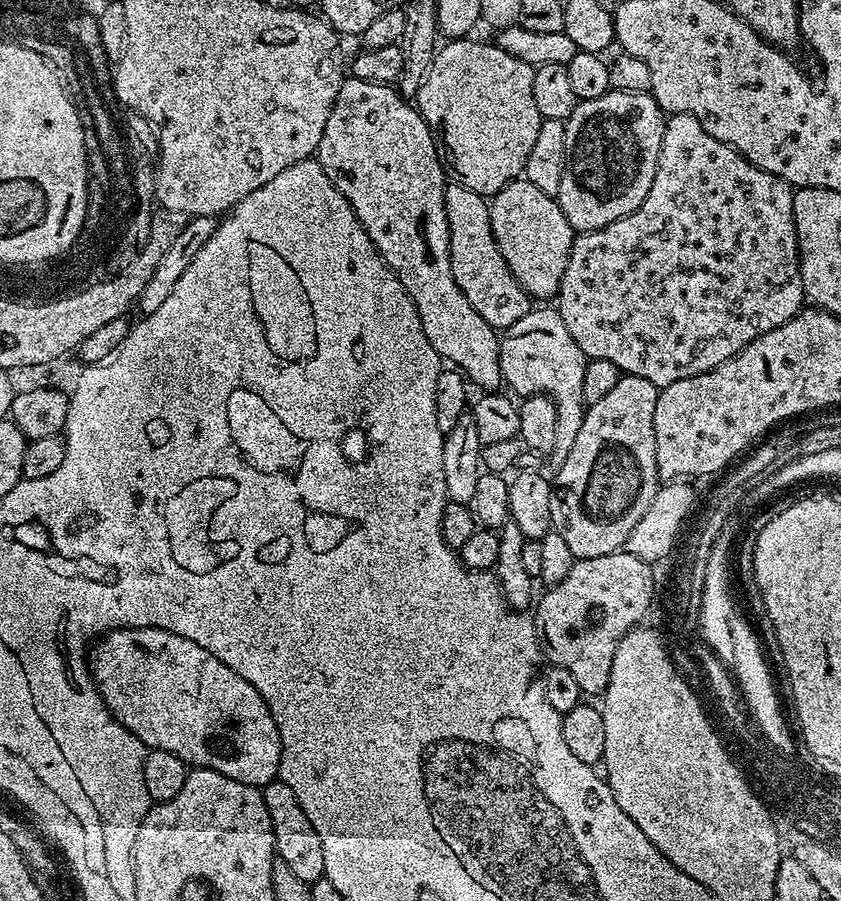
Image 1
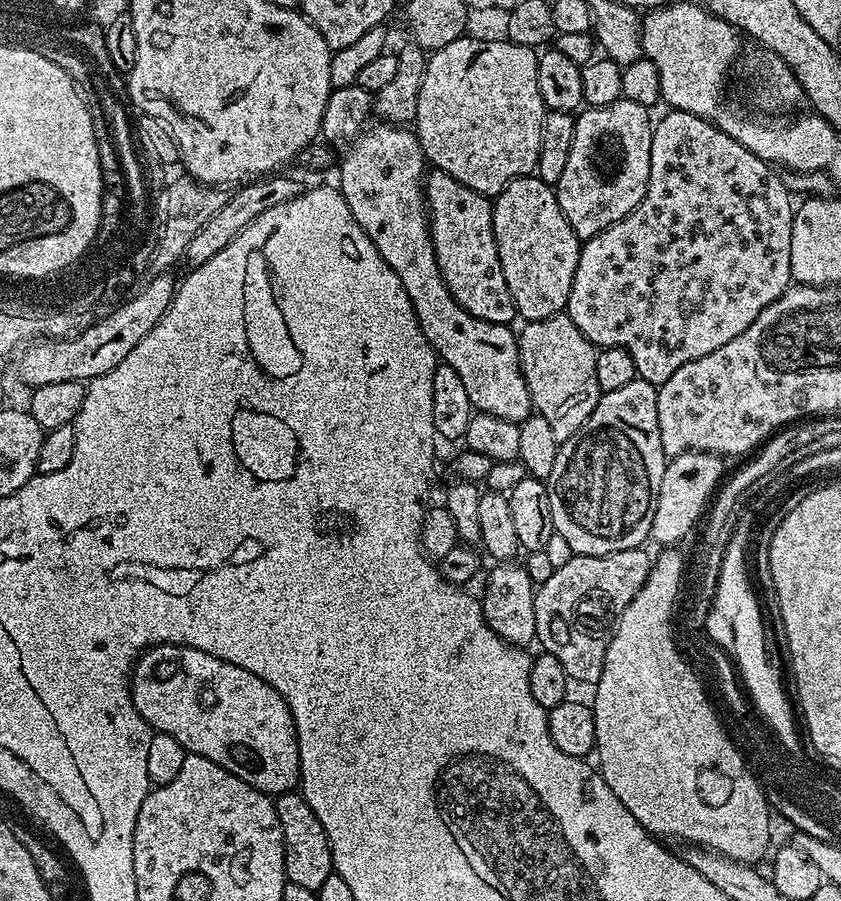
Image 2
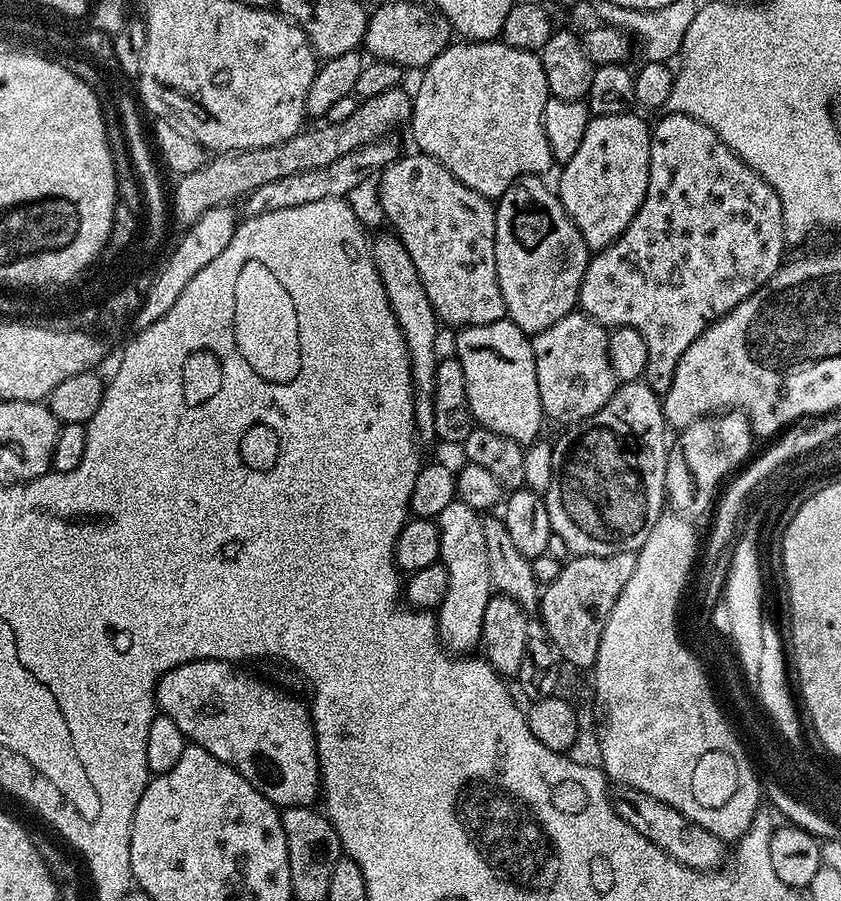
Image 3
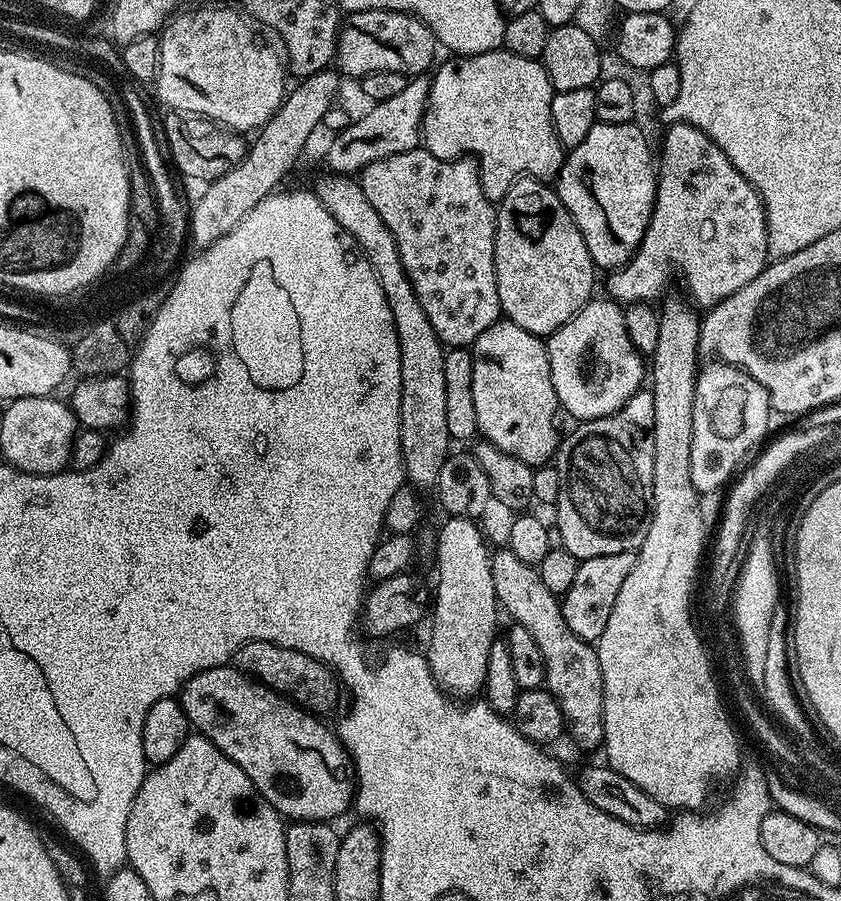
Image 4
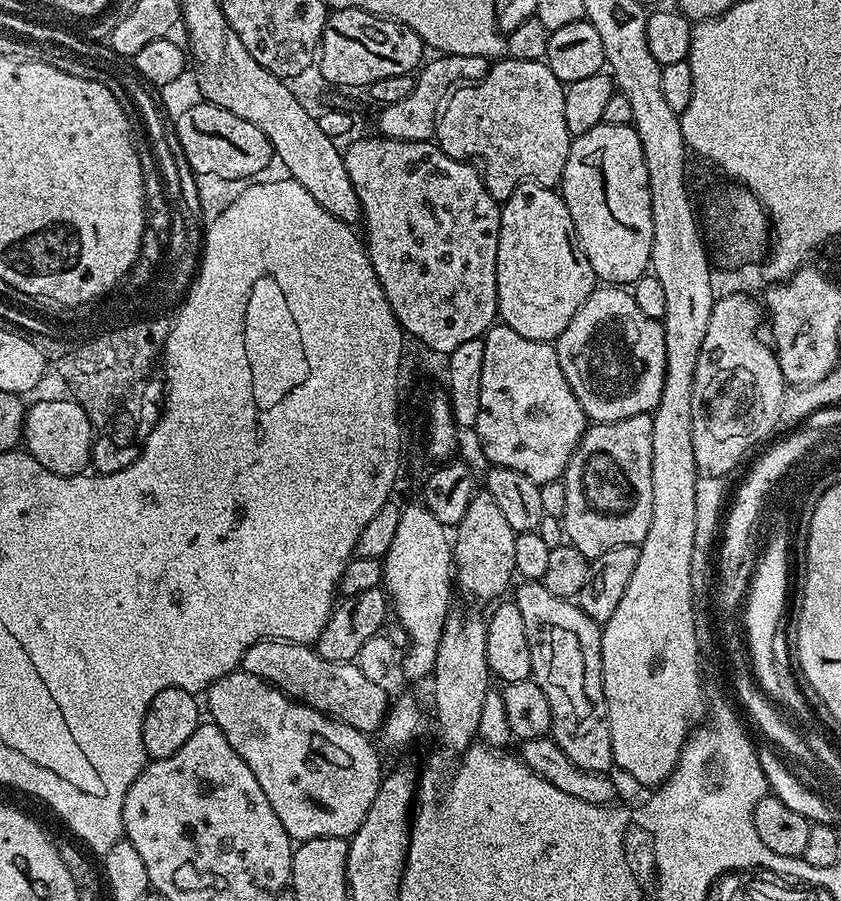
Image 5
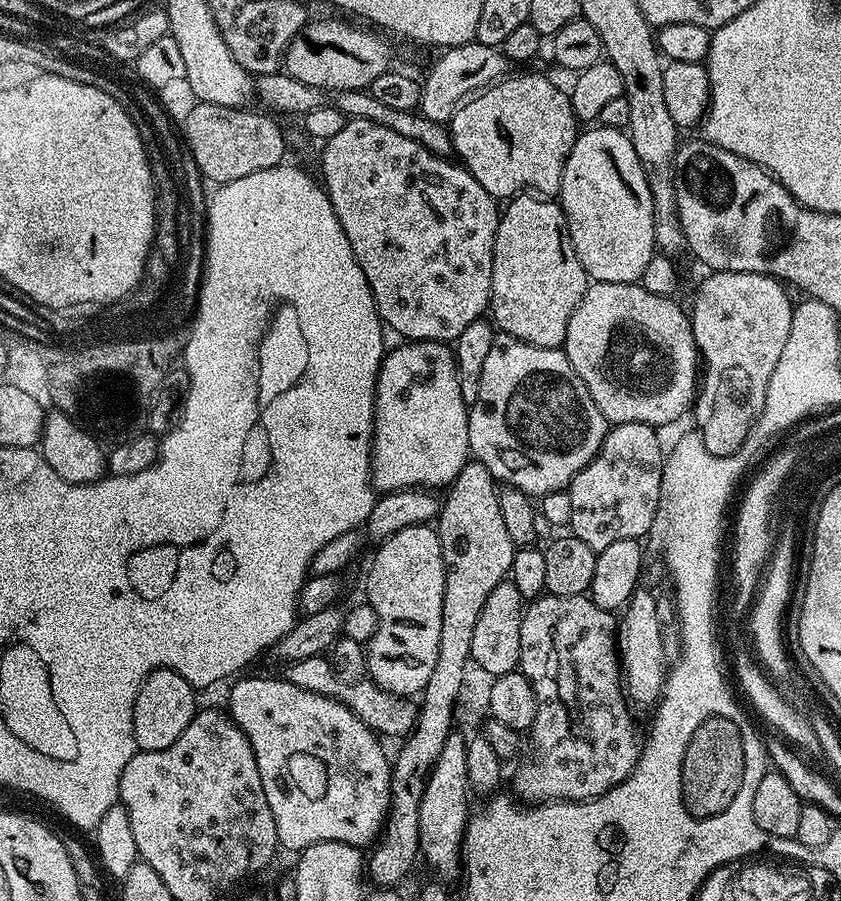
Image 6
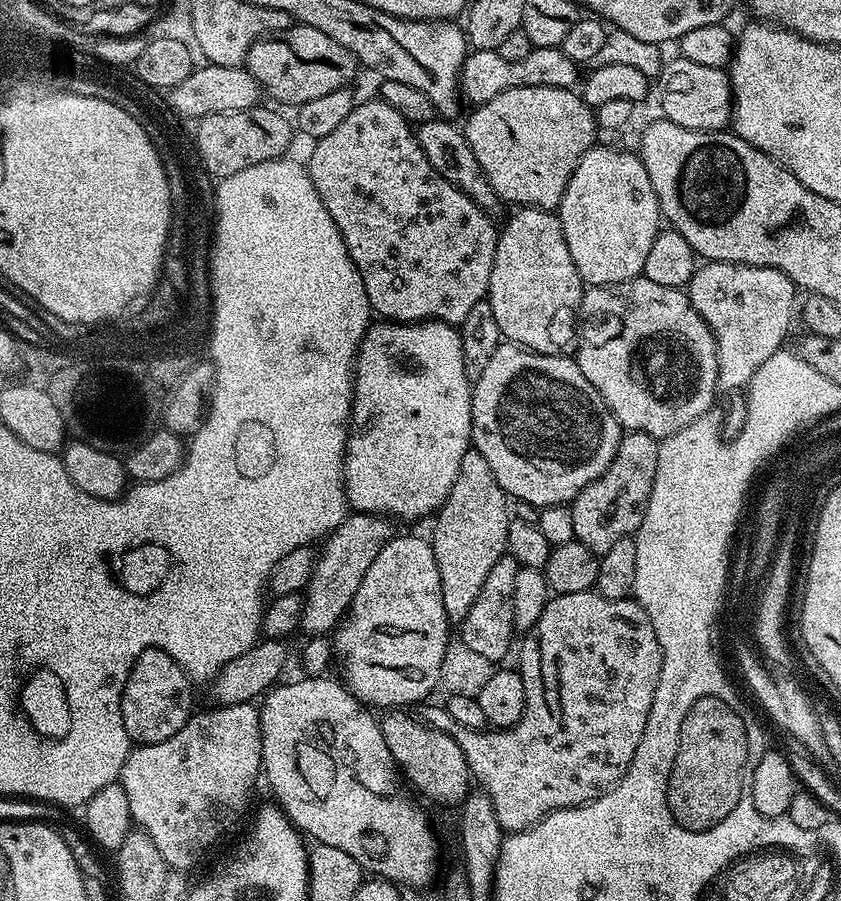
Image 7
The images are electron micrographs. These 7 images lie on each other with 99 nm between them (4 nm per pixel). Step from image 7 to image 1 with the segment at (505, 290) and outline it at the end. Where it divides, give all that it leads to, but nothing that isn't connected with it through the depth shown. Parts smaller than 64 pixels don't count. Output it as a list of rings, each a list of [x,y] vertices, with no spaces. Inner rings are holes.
[[[517,178],[491,197],[488,209],[494,242],[498,242],[498,250],[502,250],[502,258],[506,258],[506,266],[510,266],[510,274],[518,278],[522,290],[526,290],[533,301],[551,301],[560,290],[562,274],[566,274],[566,262],[570,258],[574,239],[574,229],[570,226],[570,222],[566,222],[566,214],[562,214],[556,197],[542,194],[538,186],[534,186],[526,179]]]

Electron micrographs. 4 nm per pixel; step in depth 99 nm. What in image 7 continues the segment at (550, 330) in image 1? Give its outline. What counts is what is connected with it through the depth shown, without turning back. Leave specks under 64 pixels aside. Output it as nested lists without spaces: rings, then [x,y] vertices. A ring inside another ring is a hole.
[[[643,274],[627,280],[621,284],[606,284],[603,286],[592,286],[585,291],[580,300],[580,311],[578,313],[578,343],[574,349],[576,365],[586,374],[590,386],[602,394],[606,406],[614,414],[614,418],[620,423],[621,429],[630,432],[645,432],[657,438],[672,436],[678,430],[690,426],[700,416],[705,416],[713,407],[712,404],[718,395],[718,350],[716,339],[710,325],[700,317],[698,310],[688,301],[687,291],[670,286],[658,286],[658,282],[650,282]]]

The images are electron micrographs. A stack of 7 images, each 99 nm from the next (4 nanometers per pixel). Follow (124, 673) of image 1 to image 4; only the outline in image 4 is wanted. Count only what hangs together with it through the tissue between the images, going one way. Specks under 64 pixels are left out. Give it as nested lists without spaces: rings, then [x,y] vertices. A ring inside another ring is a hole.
[[[233,666],[211,668],[205,672],[194,674],[184,683],[184,687],[180,689],[178,699],[182,710],[186,714],[189,725],[191,725],[199,735],[206,737],[210,742],[214,742],[214,746],[218,746],[218,750],[222,750],[222,754],[226,754],[230,757],[230,759],[252,779],[253,786],[271,802],[272,807],[280,813],[281,817],[287,818],[292,822],[298,820],[322,820],[332,822],[335,821],[335,816],[342,815],[347,808],[349,811],[350,805],[354,800],[354,765],[349,757],[348,751],[346,751],[344,745],[340,743],[339,735],[337,735],[333,729],[331,732],[331,730],[323,724],[323,719],[317,718],[309,711],[305,711],[299,704],[289,700],[287,696],[272,691],[267,685],[257,682],[251,676],[245,675],[239,668]]]

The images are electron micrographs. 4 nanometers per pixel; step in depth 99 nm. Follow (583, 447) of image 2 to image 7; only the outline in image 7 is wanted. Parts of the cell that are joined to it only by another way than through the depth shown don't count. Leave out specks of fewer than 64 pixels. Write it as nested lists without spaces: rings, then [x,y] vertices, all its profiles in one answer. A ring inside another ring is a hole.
[[[625,431],[621,435],[620,445],[608,469],[586,485],[570,505],[577,540],[599,554],[610,550],[618,538],[632,536],[638,531],[650,502],[650,490],[658,470],[659,449],[657,437],[645,432]]]

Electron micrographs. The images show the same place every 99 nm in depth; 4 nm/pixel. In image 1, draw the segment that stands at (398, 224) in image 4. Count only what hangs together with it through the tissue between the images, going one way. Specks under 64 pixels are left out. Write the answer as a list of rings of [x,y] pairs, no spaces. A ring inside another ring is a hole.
[[[455,182],[445,187],[444,201],[450,230],[450,270],[458,290],[466,294],[466,302],[486,318],[491,328],[503,330],[514,326],[518,318],[526,318],[534,304],[528,292],[522,290],[518,278],[510,274],[510,266],[506,266],[506,258],[502,258],[502,250],[498,250],[498,242],[494,242],[489,201],[482,194]]]

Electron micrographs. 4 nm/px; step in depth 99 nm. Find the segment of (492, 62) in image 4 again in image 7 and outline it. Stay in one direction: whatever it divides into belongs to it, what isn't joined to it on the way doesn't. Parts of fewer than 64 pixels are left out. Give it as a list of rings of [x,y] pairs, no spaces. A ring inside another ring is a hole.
[[[526,86],[518,90],[506,90],[506,94],[498,94],[490,98],[490,102],[477,104],[471,109],[472,113],[468,116],[468,121],[462,124],[463,136],[468,140],[470,149],[478,158],[478,166],[484,172],[485,178],[490,186],[495,190],[501,201],[509,200],[512,206],[527,206],[530,208],[546,208],[556,210],[560,207],[560,199],[578,166],[578,162],[585,156],[589,150],[597,143],[598,129],[596,126],[596,114],[593,109],[588,107],[584,101],[583,95],[579,91],[570,88],[551,88],[550,86]]]

